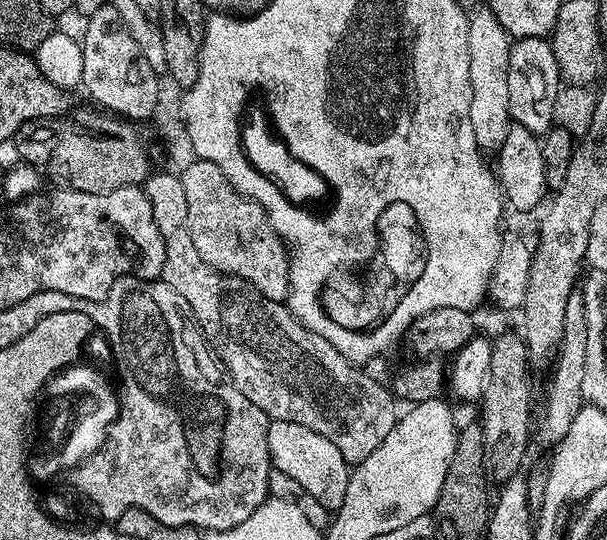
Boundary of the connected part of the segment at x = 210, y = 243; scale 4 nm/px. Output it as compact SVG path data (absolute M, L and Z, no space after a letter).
M196 159L185 171L179 172L182 181L182 189L186 192L186 205L188 206L188 232L190 241L194 241L194 249L198 249L198 257L206 261L216 271L223 275L231 275L237 279L243 279L249 287L255 287L266 297L274 301L284 303L288 298L288 282L291 269L290 252L280 234L270 225L266 213L253 199L245 199L239 191L233 187L222 169L205 159Z

